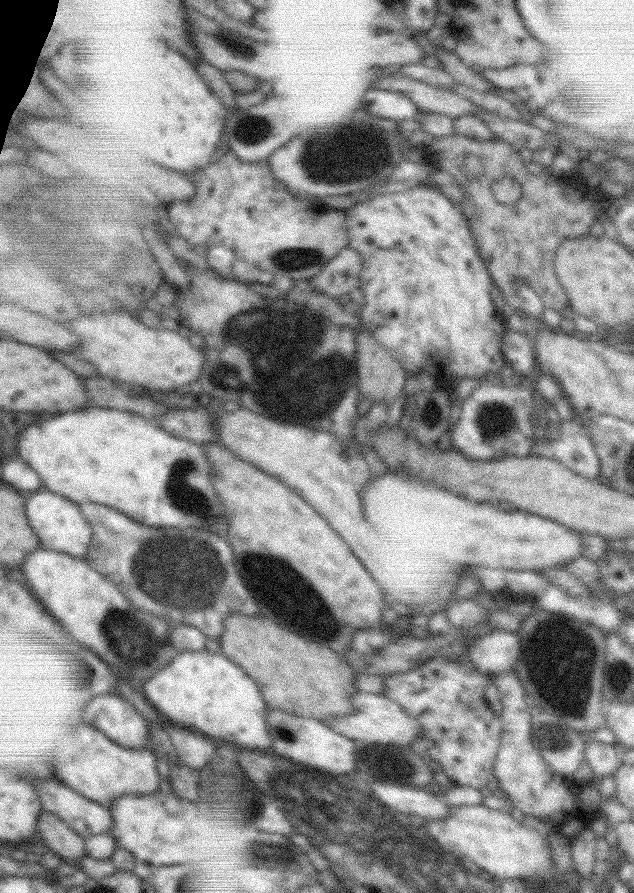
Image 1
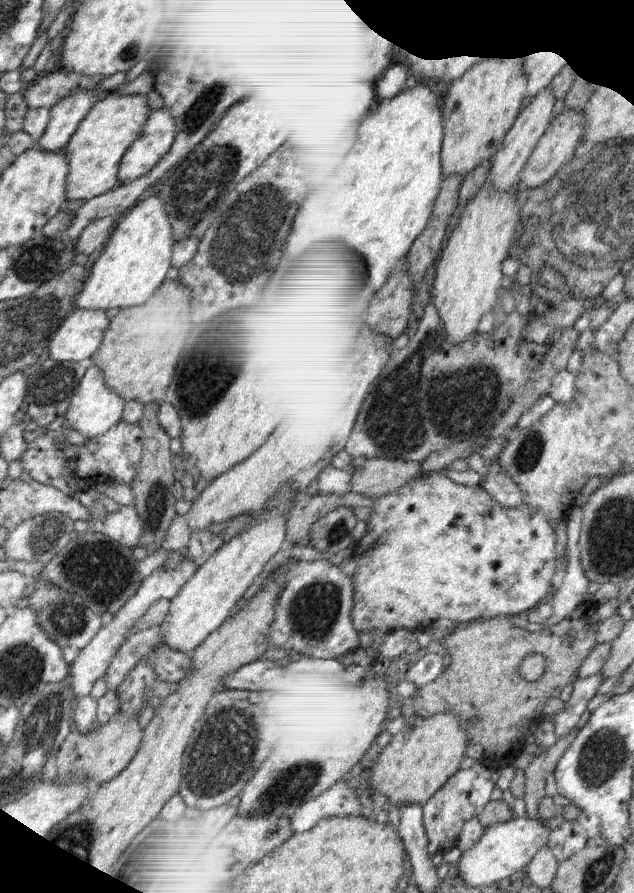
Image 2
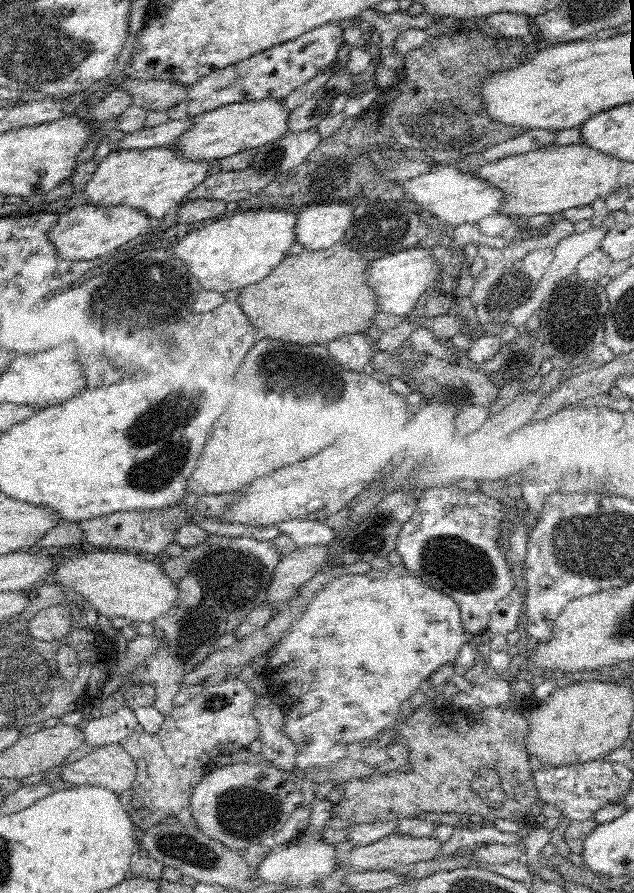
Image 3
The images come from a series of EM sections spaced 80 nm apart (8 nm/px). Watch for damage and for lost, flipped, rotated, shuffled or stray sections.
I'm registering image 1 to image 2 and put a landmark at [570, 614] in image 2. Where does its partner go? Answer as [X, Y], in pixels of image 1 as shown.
[446, 171]

